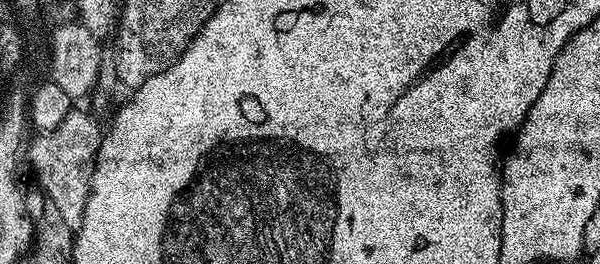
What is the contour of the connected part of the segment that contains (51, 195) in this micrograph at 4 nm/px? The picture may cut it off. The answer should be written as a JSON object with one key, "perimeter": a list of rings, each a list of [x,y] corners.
{"perimeter":[[[75,107],[53,131],[34,136],[28,144],[27,152],[29,165],[31,161],[39,181],[38,186],[48,202],[62,214],[63,221],[67,221],[67,225],[74,229],[80,227],[83,221],[83,210],[90,195],[90,183],[103,134],[102,128],[99,129],[93,119],[95,117],[90,112],[87,113]]]}

